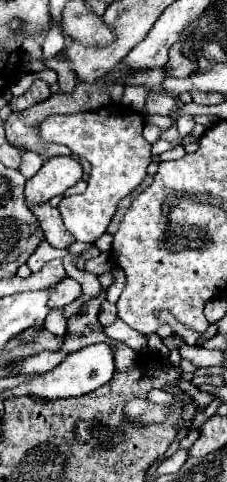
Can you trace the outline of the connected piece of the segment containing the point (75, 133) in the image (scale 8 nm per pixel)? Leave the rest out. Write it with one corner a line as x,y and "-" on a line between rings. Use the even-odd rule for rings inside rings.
122,104
104,106
100,110
94,110
94,112
78,112
78,114
68,114
68,116
50,116
50,118
46,118
40,124
42,140
46,140
46,142
60,142
60,144
68,146
76,156
86,158
92,164
92,172
90,172
90,178
88,178
88,188
82,194
78,194
78,196
62,198
62,202
58,204
62,222
64,222
66,230
76,240
88,242
88,244
98,240
106,232
110,220
114,218
118,202
122,198
126,198
144,180
146,168
152,162
152,152
150,152
150,144
142,136
142,128
144,128
142,114
138,114
132,108
122,106

